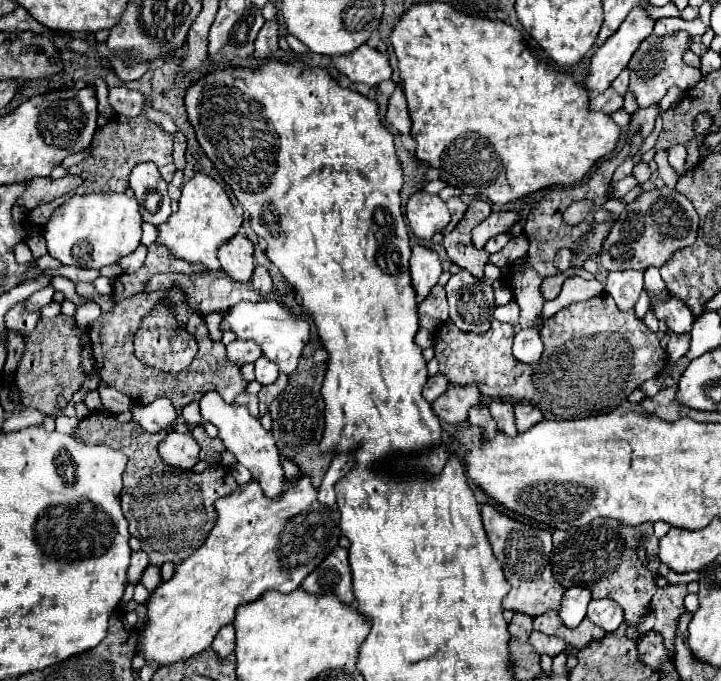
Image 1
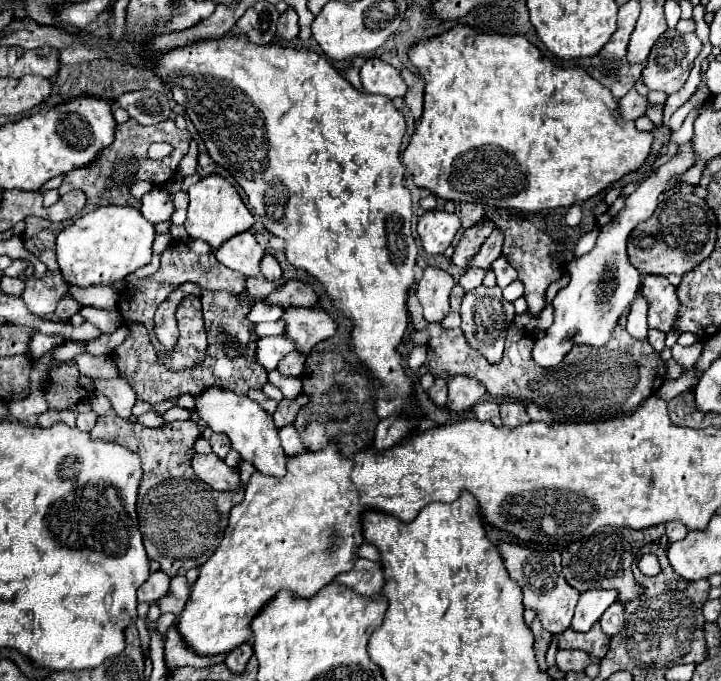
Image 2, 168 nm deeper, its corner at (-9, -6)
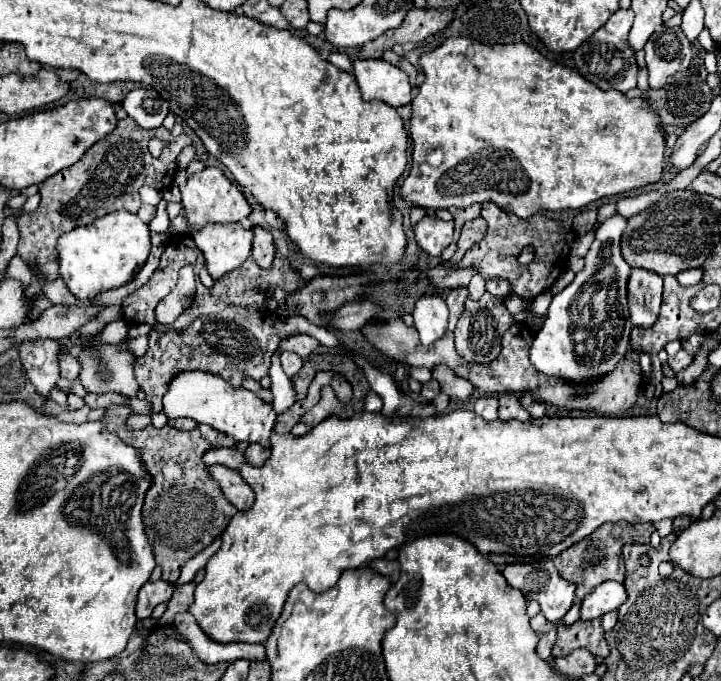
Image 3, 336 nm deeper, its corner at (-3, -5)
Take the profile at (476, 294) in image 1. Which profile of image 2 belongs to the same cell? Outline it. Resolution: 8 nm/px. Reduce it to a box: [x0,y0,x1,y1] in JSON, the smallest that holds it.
[461,287,515,363]

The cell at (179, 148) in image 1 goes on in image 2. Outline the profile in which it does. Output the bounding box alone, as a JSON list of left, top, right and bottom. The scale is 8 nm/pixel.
[179,141,197,177]

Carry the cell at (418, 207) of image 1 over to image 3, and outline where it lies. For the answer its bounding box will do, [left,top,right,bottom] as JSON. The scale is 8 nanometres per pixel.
[415,214,453,256]

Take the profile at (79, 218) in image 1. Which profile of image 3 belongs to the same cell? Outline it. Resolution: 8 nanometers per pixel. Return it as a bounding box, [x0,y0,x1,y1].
[59,214,149,300]

